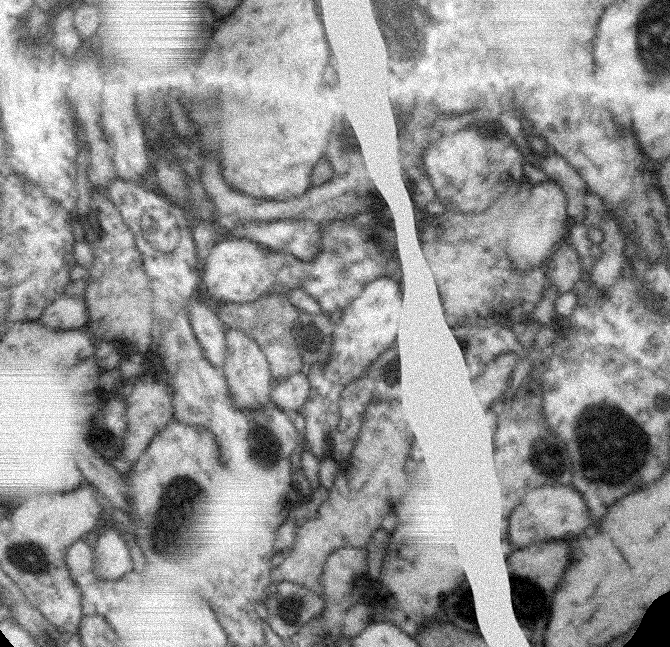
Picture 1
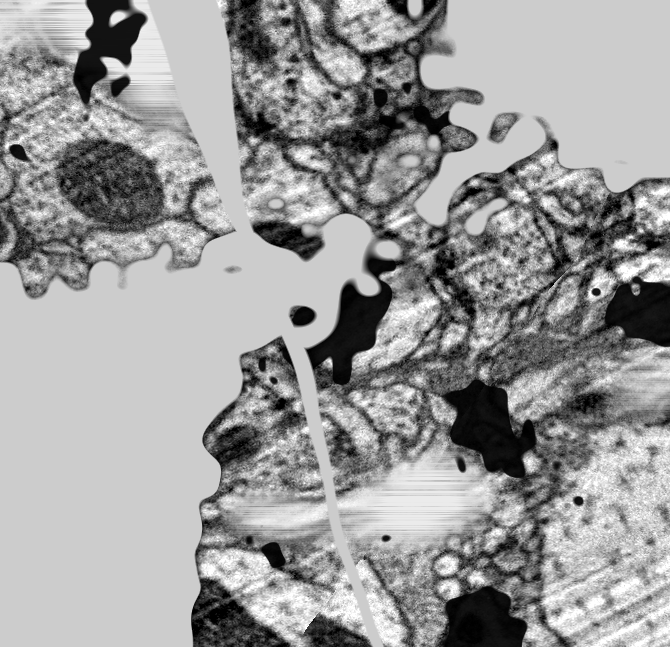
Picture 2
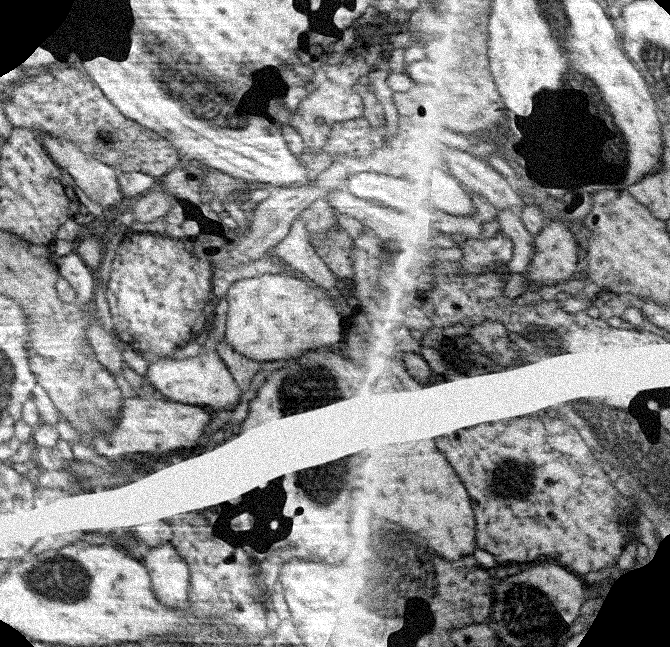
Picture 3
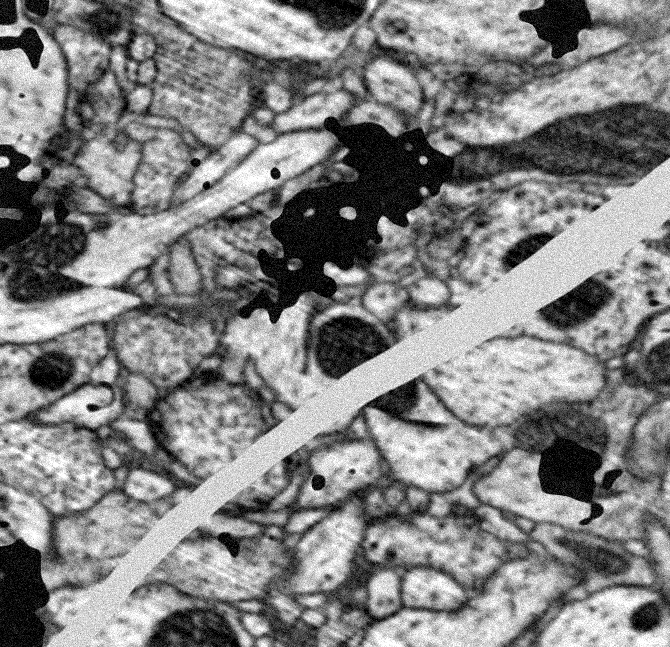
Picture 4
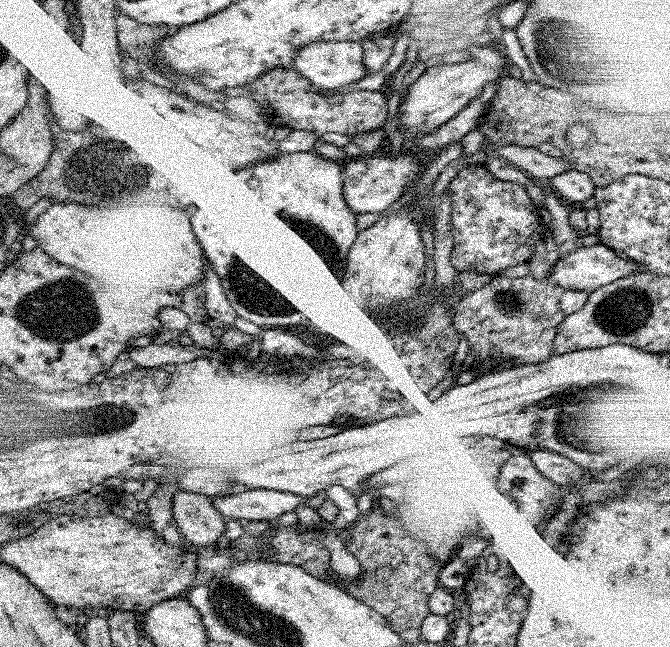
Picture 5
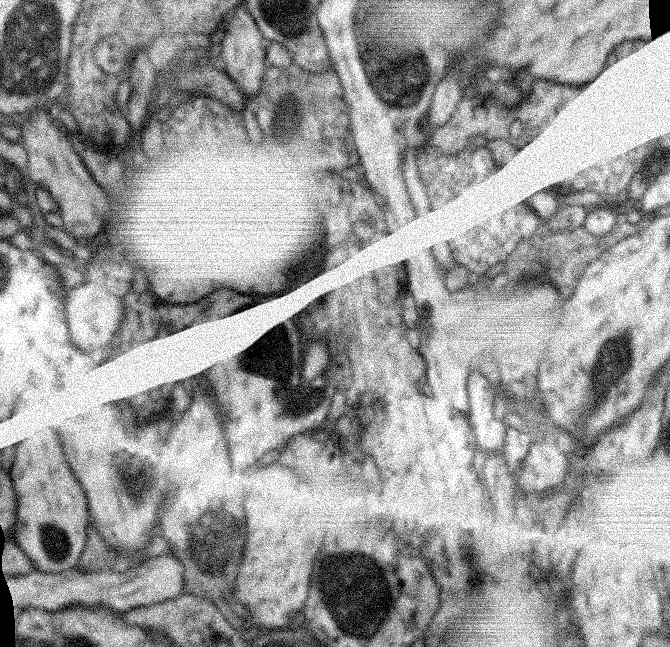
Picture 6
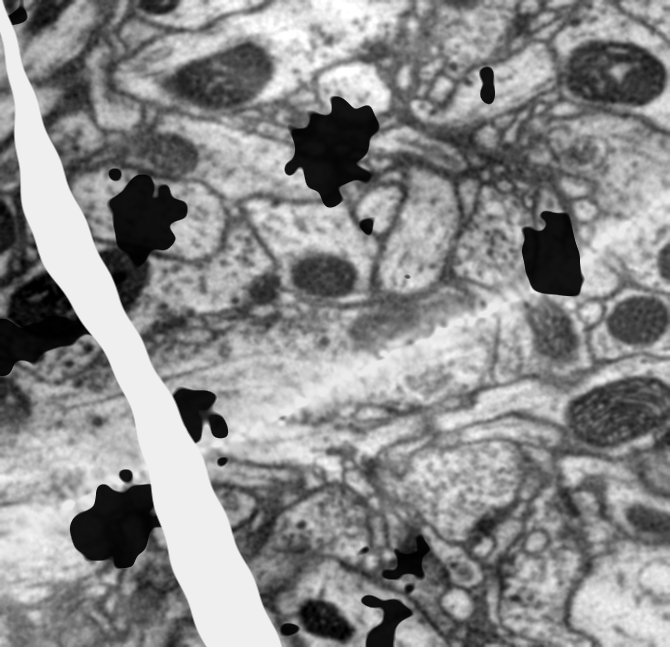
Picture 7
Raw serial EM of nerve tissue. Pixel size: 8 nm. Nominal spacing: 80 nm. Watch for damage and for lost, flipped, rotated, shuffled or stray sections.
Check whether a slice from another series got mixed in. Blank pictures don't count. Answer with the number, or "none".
1

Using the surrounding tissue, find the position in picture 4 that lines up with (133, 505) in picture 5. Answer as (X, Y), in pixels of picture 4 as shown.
(460, 79)

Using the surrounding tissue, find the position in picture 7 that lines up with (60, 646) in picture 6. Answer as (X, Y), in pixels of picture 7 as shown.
(41, 2)

